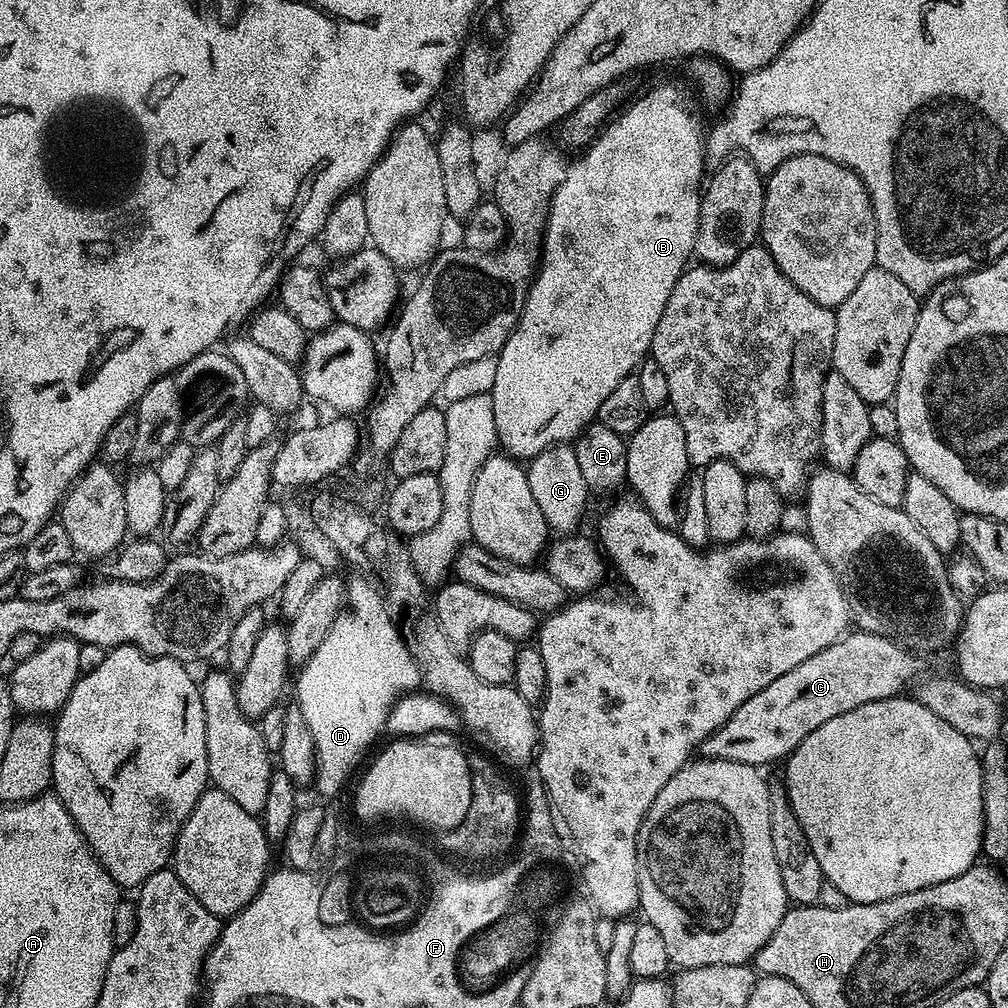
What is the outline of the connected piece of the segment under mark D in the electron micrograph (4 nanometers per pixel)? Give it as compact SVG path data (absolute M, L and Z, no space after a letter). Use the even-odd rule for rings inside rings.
M356 580L353 584L349 583L346 588L346 607L340 613L340 617L334 622L334 626L326 634L326 638L318 646L318 650L314 650L314 654L308 661L299 669L300 681L296 684L295 699L300 705L302 714L306 718L306 722L310 726L310 734L314 734L314 746L316 747L316 778L314 781L314 788L317 788L324 796L336 796L344 788L344 783L348 780L348 775L356 768L356 763L360 760L360 755L371 746L376 740L376 735L381 731L385 731L388 716L395 707L396 701L407 693L411 693L413 689L419 685L422 680L422 673L419 663L414 655L413 649L406 643L405 637L402 635L401 629L397 624L388 617L388 612L384 609L384 604L380 601L380 596L368 584L363 584L362 581Z

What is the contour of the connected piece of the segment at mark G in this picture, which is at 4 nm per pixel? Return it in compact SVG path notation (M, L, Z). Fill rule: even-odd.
M561 442L550 448L543 448L537 456L531 457L526 471L534 500L538 502L538 508L542 510L549 529L556 534L575 533L584 516L584 507L590 499L586 478L582 476L582 469L578 466L575 447L571 443Z

